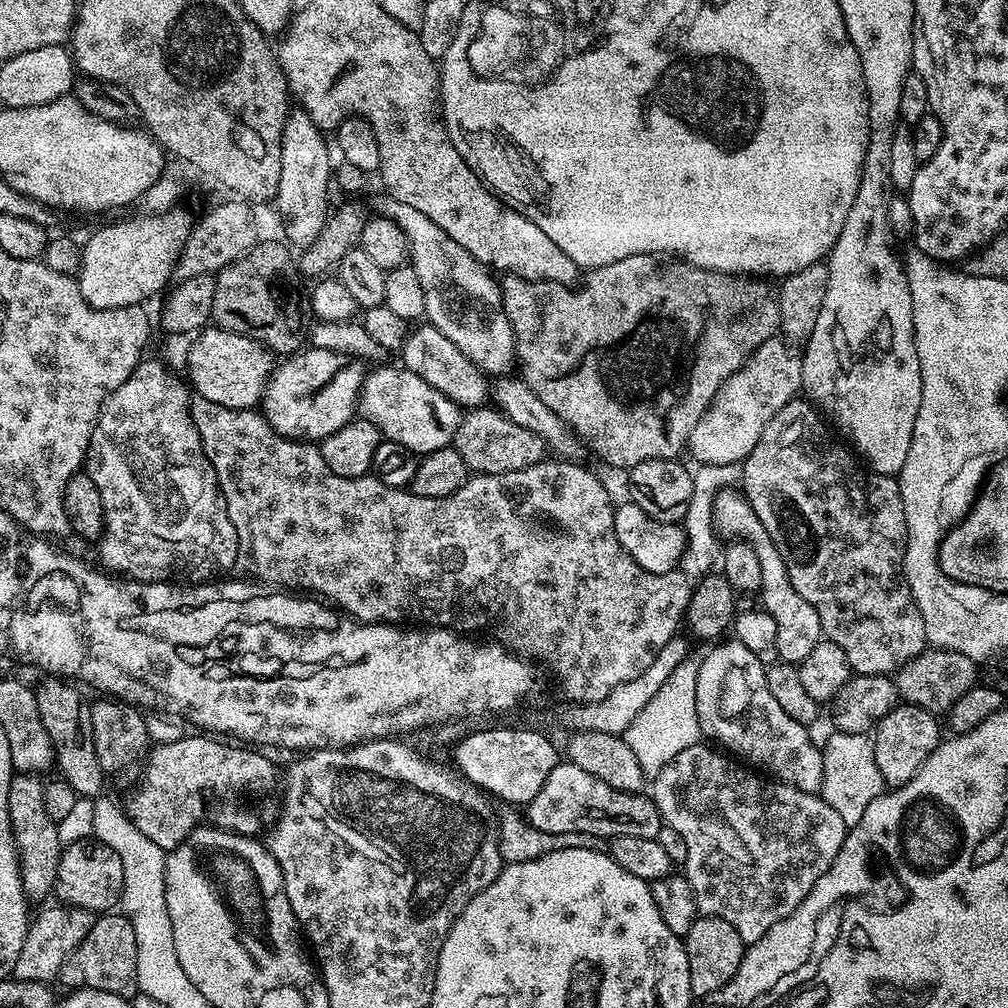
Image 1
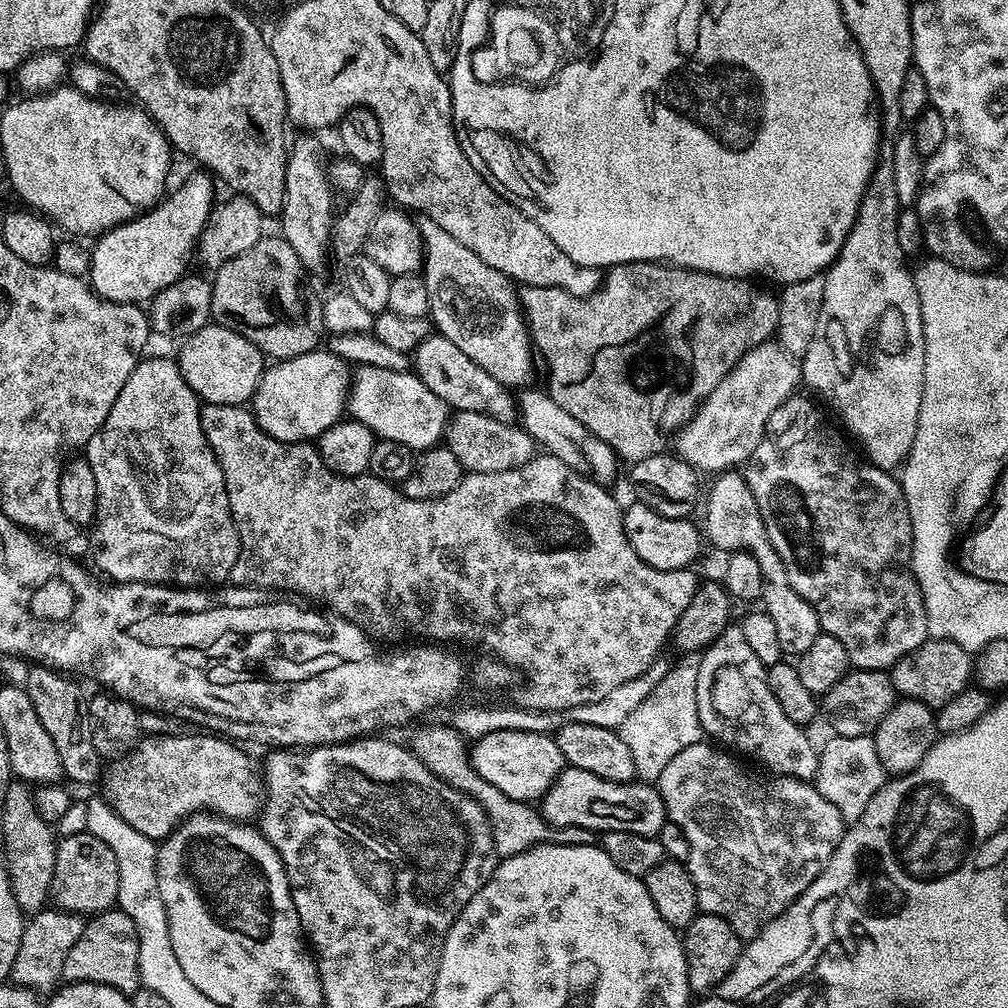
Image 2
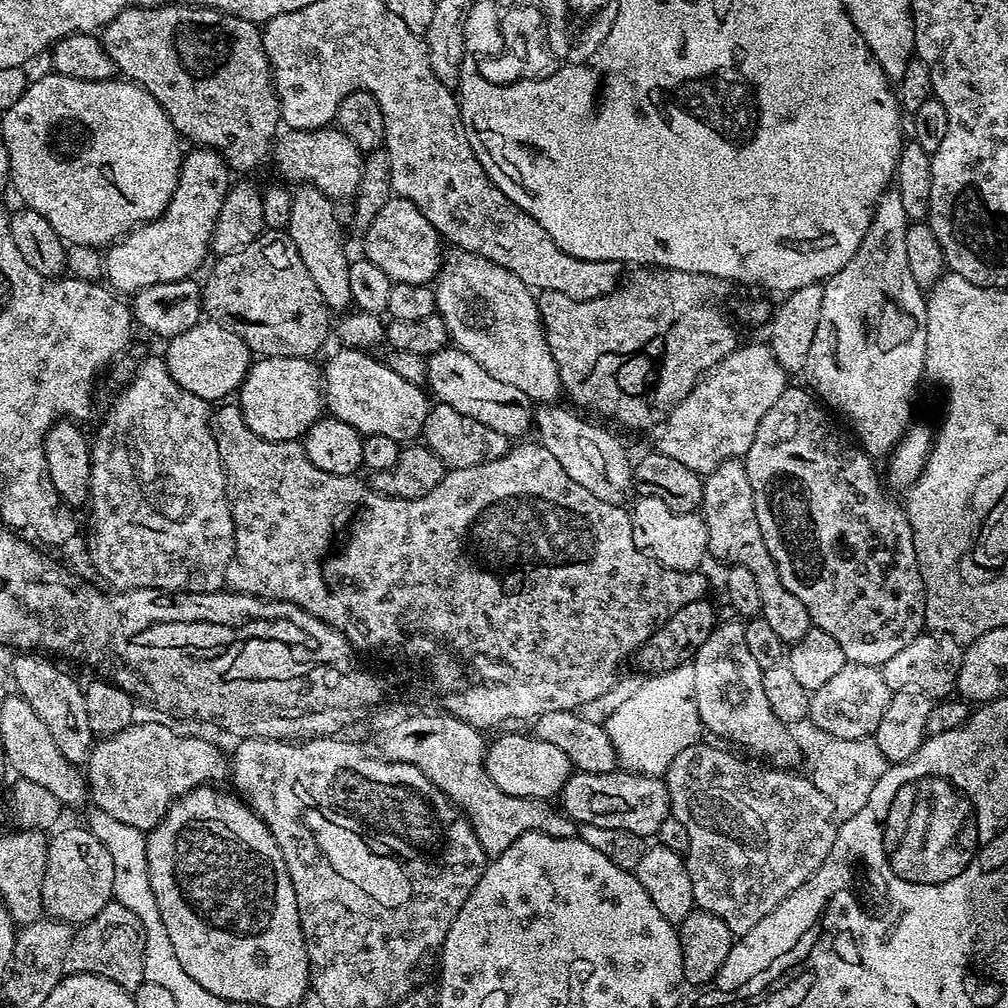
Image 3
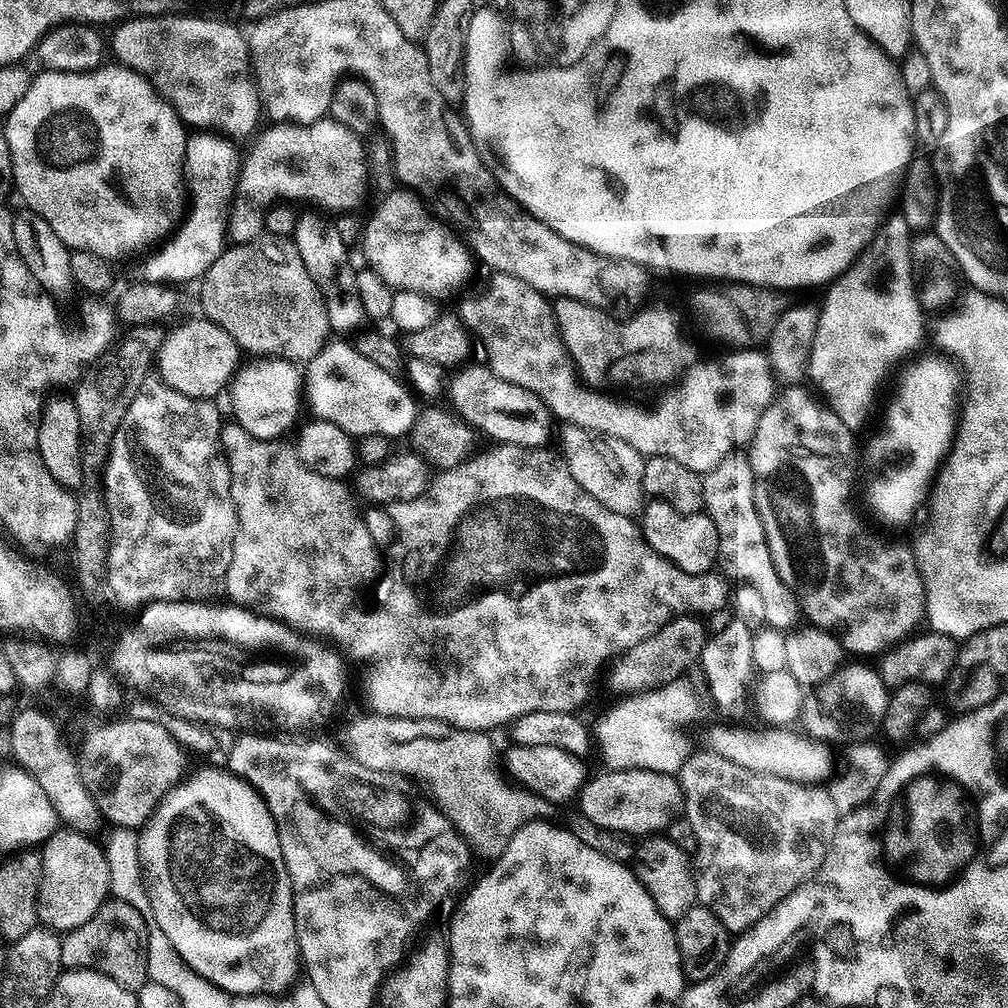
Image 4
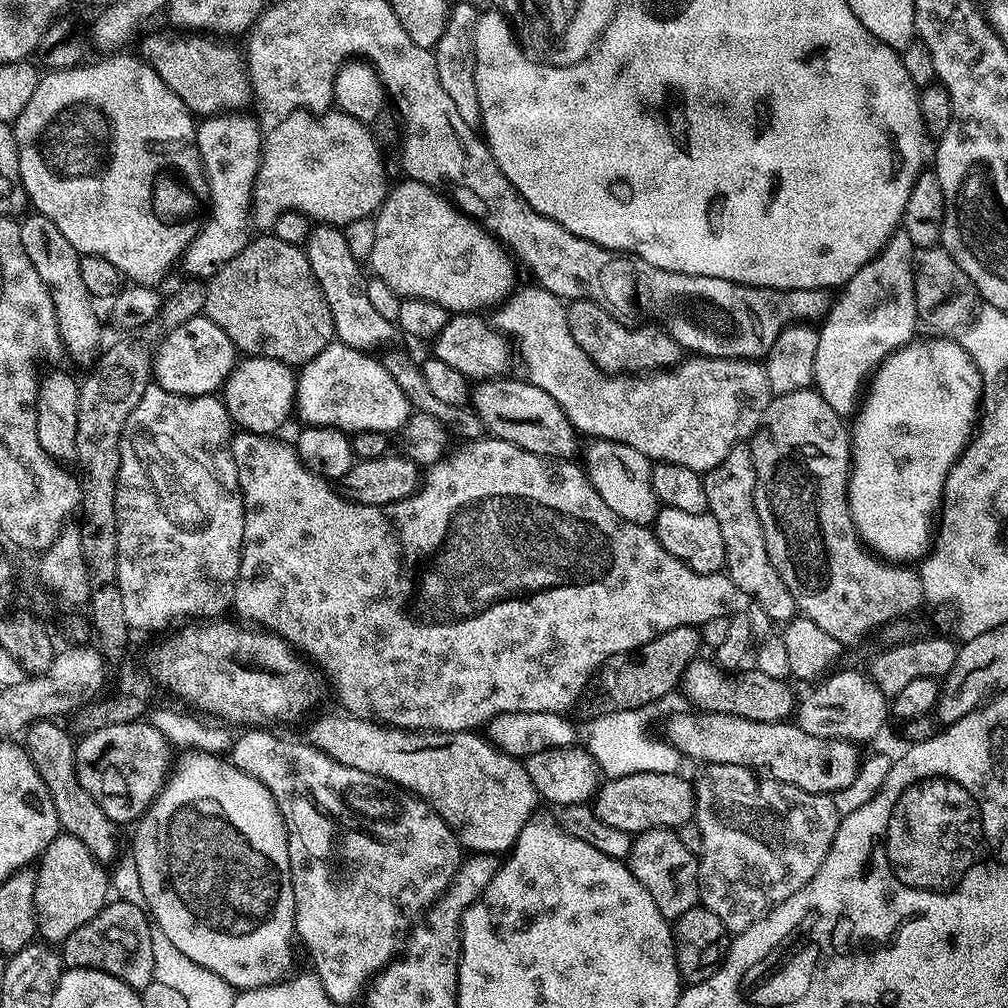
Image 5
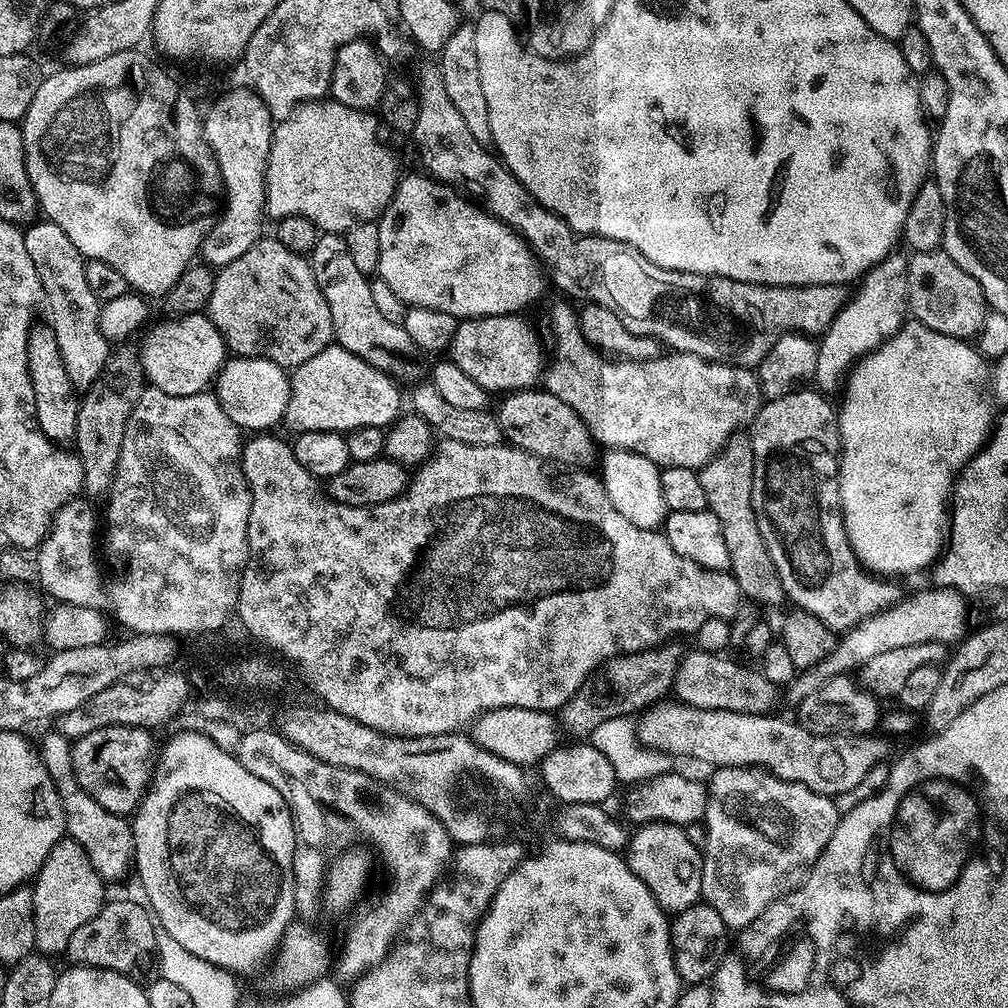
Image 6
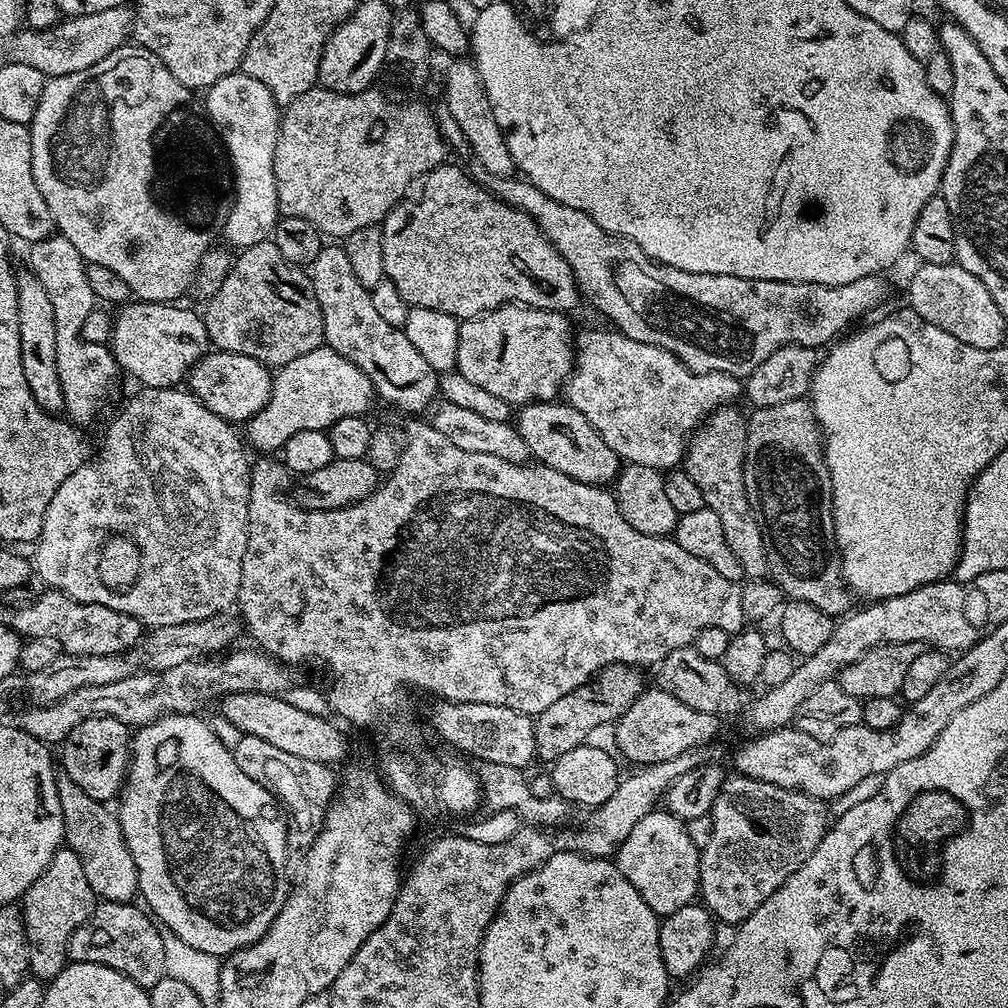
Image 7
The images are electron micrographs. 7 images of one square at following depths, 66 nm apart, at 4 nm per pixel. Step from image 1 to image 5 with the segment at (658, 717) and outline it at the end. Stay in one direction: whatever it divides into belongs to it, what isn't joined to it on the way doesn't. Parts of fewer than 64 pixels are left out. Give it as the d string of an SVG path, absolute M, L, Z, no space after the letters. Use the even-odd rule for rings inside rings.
M613 709L598 717L588 730L586 750L597 762L597 767L611 779L628 777L636 773L677 773L682 757L668 741L657 738L648 740L646 732L647 713L641 709L626 711Z

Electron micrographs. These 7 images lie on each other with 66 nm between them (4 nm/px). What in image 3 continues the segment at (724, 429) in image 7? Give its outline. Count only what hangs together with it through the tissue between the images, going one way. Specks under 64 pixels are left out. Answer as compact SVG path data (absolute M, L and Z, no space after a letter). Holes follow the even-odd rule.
M743 459L723 460L713 472L704 476L704 502L702 515L708 531L708 551L711 559L725 560L725 565L745 568L754 574L760 595L760 616L768 623L770 630L791 646L806 638L813 628L813 622L806 606L782 586L774 558L766 550L762 530L758 530L758 518L754 514L754 494L750 490L750 478L746 478Z

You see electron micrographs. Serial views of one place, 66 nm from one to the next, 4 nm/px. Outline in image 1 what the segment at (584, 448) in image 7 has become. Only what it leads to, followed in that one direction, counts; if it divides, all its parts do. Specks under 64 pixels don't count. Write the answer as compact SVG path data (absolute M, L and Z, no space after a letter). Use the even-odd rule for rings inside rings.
M424 322L417 328L420 329L417 332L415 329L404 339L403 367L430 382L434 390L438 390L445 398L459 404L461 409L471 410L481 407L490 396L490 384L485 373L481 372L480 367L474 362L470 362L470 358L466 358L462 350L458 350L458 346L454 346L454 342L446 338L446 334L439 332L432 324Z

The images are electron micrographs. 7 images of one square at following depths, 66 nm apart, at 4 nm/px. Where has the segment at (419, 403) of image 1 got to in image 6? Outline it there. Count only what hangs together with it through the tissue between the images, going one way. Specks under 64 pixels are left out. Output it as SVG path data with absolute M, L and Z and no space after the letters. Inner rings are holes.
M333 342L324 348L310 362L298 366L290 376L289 399L283 413L283 423L288 423L293 428L293 433L309 432L339 432L347 434L355 428L374 426L384 430L389 427L401 415L400 392L401 389L393 382L392 378L379 372L374 366L370 366L362 358L350 354L350 350L340 347Z

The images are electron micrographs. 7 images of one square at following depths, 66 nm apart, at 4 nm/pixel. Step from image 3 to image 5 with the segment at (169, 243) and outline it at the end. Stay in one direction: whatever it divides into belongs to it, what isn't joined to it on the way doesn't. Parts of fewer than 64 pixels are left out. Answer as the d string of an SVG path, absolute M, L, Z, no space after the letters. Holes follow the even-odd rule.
M212 114L207 118L201 119L199 121L198 127L196 129L196 147L202 157L202 167L206 173L206 188L210 193L212 191L212 200L210 196L210 215L207 217L206 223L203 225L202 230L199 234L193 238L191 243L188 244L187 251L184 252L182 257L182 265L184 264L184 268L189 277L192 278L200 278L205 274L211 273L213 271L214 266L219 266L227 262L230 258L234 258L234 254L238 254L245 246L248 244L250 239L250 233L248 233L248 216L250 220L250 213L254 208L254 189L256 186L256 173L260 171L260 154L262 151L262 128L260 132L260 128L256 125L256 120L252 116L228 116L232 114Z

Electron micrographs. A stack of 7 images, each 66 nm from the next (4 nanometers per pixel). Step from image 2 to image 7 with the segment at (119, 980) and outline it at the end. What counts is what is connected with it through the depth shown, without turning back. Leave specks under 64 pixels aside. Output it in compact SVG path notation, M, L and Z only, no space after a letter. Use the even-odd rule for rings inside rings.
M110 902L97 903L92 912L74 930L68 947L69 961L77 964L101 964L110 966L110 970L118 970L126 978L130 978L138 987L150 990L162 977L166 975L166 946L162 946L162 934L157 921L143 907L135 908L135 903Z

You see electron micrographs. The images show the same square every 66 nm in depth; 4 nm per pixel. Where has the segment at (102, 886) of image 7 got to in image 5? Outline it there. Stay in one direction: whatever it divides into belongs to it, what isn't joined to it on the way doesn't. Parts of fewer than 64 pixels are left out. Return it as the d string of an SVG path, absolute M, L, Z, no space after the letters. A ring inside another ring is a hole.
M51 719L37 720L29 724L23 733L22 740L28 749L28 756L46 782L52 795L54 806L58 810L61 829L67 835L86 842L90 854L96 863L111 866L120 852L121 829L106 814L102 814L102 806L82 790L76 773L76 744L67 727L59 728L59 723Z

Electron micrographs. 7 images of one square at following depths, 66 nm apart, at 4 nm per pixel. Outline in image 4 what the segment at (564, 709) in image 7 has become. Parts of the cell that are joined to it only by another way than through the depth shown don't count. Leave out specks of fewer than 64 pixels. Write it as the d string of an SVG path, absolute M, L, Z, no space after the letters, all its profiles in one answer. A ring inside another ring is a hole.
M692 614L676 616L669 624L650 634L650 638L642 638L638 646L630 646L630 650L611 661L607 669L609 690L617 692L617 697L625 698L654 691L681 679L685 675L684 671L699 661L709 637L710 633L703 619Z

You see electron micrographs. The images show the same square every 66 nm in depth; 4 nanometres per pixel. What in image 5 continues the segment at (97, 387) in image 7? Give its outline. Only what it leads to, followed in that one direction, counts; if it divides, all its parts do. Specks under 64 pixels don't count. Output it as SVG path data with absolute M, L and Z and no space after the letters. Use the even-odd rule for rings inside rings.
M39 214L25 215L19 221L20 241L26 258L30 258L30 266L38 270L41 284L48 287L52 299L52 309L56 315L54 321L55 331L60 331L60 340L64 348L76 360L91 361L101 351L100 344L100 316L96 313L97 306L94 299L87 292L86 285L82 282L79 262L81 253L77 252L70 242L50 218ZM28 216L28 217L27 217ZM25 219L25 220L24 220Z

